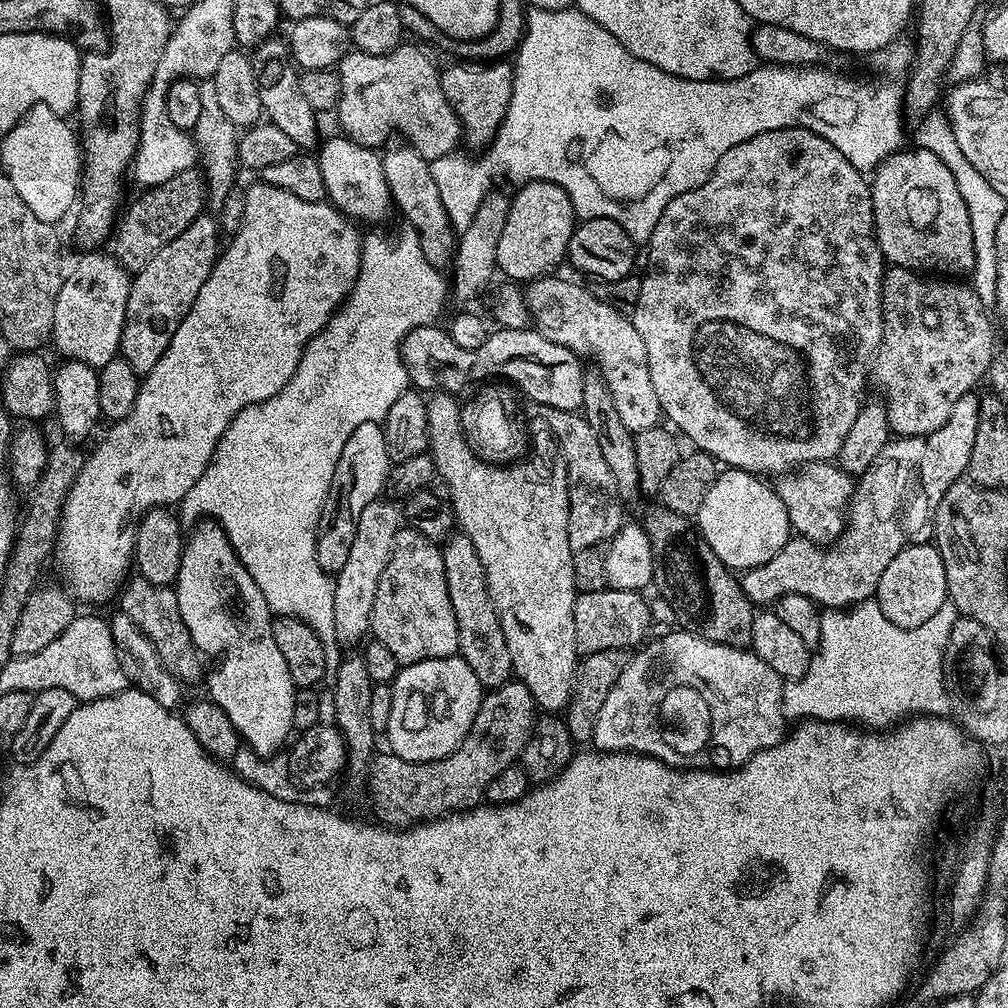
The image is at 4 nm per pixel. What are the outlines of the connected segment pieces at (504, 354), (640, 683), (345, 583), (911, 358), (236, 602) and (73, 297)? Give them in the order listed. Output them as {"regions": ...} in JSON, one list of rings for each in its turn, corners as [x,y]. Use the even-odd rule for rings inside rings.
{"regions":[[[[422,324],[404,335],[404,340],[400,343],[400,357],[408,367],[409,381],[428,394],[460,394],[467,384],[472,384],[475,380],[505,376],[510,383],[517,384],[512,386],[529,396],[532,404],[545,404],[567,412],[576,412],[582,406],[585,369],[580,368],[581,357],[575,356],[566,346],[558,346],[558,342],[550,342],[550,338],[546,338],[532,326],[497,327],[489,331],[486,342],[482,342],[478,350],[462,350],[462,346],[457,346],[454,338],[450,338],[443,327]]],[[[668,630],[665,636],[649,639],[629,659],[617,682],[606,695],[594,722],[591,743],[602,752],[640,752],[671,768],[731,770],[786,735],[784,686],[778,673],[770,670],[756,653],[731,648],[683,630]]],[[[377,498],[374,502],[370,502],[370,506],[366,506],[366,510],[362,510],[362,515],[358,517],[358,530],[350,546],[350,554],[342,570],[335,573],[332,586],[334,618],[331,622],[336,631],[337,641],[341,645],[356,643],[359,645],[369,635],[374,594],[378,594],[378,578],[382,578],[382,570],[386,570],[386,562],[390,562],[394,538],[402,527],[401,509],[397,505],[395,508],[391,503],[395,504],[391,499]]],[[[895,266],[884,273],[882,310],[884,337],[874,353],[874,361],[876,384],[884,388],[882,403],[886,406],[888,427],[900,438],[925,436],[938,430],[938,426],[946,426],[946,418],[950,418],[954,402],[958,402],[962,394],[973,391],[977,387],[975,384],[987,377],[990,362],[998,352],[996,332],[992,329],[993,317],[971,283],[957,282],[952,278],[933,278],[928,274],[917,274],[910,268]]],[[[204,518],[191,532],[184,542],[182,566],[178,570],[174,587],[182,622],[186,622],[186,630],[190,630],[196,651],[205,657],[217,656],[220,659],[216,664],[216,672],[208,676],[207,699],[226,712],[234,730],[247,747],[252,748],[261,758],[274,757],[293,735],[294,702],[298,691],[290,678],[290,666],[286,666],[286,658],[282,658],[282,650],[278,650],[278,642],[274,642],[274,613],[268,609],[262,590],[258,590],[258,582],[254,582],[246,566],[242,566],[234,546],[230,546],[230,538],[226,538],[220,524],[211,518]]],[[[88,250],[83,253],[84,257],[72,268],[72,273],[65,275],[60,282],[58,290],[58,302],[54,302],[54,324],[52,326],[51,347],[56,347],[58,351],[68,360],[81,360],[86,362],[91,368],[99,369],[106,366],[106,362],[117,359],[120,350],[120,339],[122,338],[122,326],[126,320],[126,302],[130,298],[130,286],[132,285],[132,276],[128,271],[116,261],[116,257],[104,250]]]]}

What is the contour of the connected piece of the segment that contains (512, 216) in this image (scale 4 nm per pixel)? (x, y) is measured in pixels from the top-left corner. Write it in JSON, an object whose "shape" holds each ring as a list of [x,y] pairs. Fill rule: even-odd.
{"shape":[[[532,180],[515,189],[506,214],[506,226],[502,226],[502,238],[498,238],[496,267],[512,282],[531,282],[547,276],[568,254],[568,244],[576,230],[578,217],[566,190],[554,186],[554,182]]]}

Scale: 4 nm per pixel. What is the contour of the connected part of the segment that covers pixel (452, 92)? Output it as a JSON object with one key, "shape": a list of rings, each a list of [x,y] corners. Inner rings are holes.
{"shape":[[[508,62],[452,63],[454,64],[448,69],[440,72],[442,94],[460,120],[463,143],[468,143],[472,148],[483,149],[492,143],[510,106],[513,65]]]}

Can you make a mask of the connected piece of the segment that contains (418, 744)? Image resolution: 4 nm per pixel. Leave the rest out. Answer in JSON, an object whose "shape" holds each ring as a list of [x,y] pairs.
{"shape":[[[460,655],[403,665],[391,681],[392,705],[387,747],[406,762],[446,758],[466,738],[486,690]]]}

